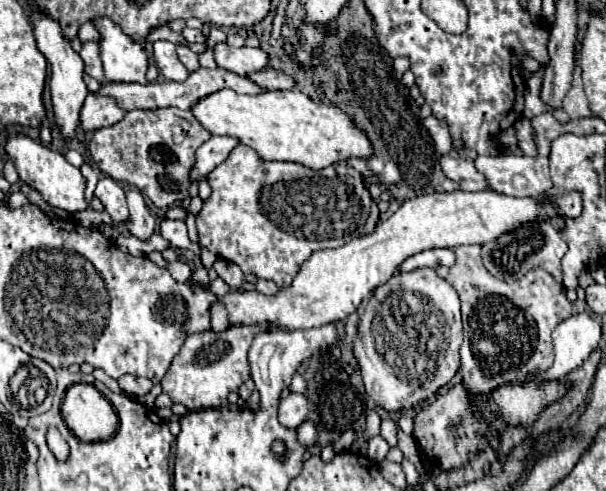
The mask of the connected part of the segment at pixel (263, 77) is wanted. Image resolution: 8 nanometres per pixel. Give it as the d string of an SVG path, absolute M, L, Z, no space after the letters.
M265 68L265 70L259 70L259 72L251 72L247 78L251 82L259 84L265 90L291 90L295 86L291 76L287 76L283 72L277 72L275 68Z

